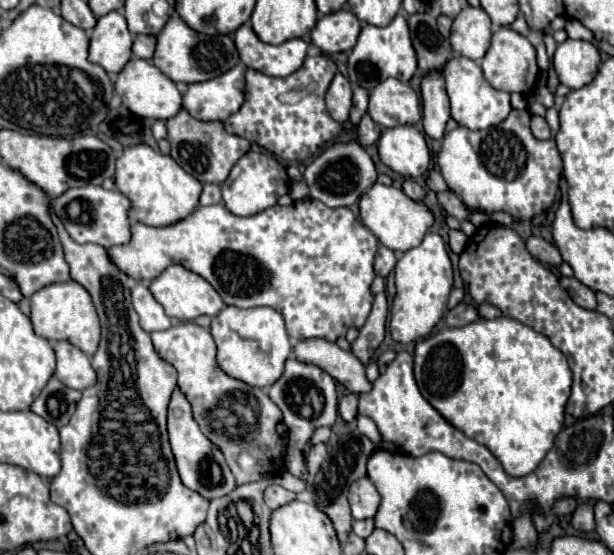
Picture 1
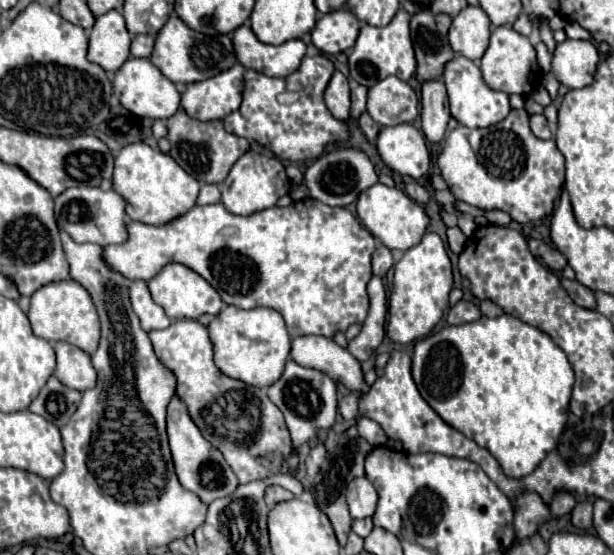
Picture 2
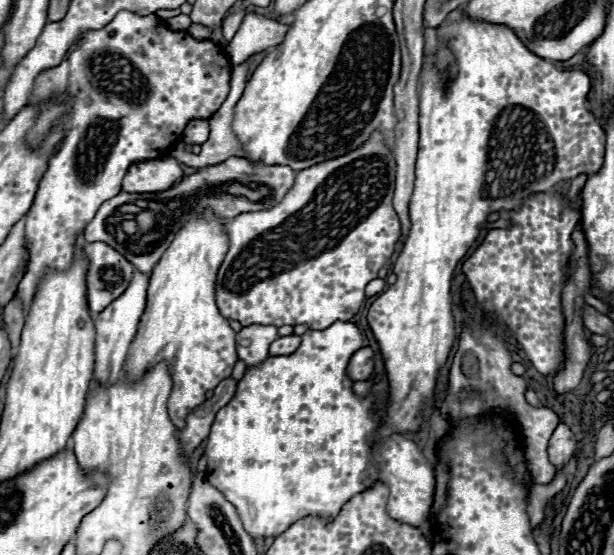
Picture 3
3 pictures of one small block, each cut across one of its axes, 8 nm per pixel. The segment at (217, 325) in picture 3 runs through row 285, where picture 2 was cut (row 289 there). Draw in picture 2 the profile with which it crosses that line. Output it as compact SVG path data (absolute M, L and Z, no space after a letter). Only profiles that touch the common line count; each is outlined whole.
M168 264L164 266L150 282L148 282L150 294L154 298L156 304L160 304L166 312L168 318L188 318L188 320L196 320L202 314L218 314L224 308L224 302L220 298L220 294L196 272L192 272L190 268L182 266L182 264Z

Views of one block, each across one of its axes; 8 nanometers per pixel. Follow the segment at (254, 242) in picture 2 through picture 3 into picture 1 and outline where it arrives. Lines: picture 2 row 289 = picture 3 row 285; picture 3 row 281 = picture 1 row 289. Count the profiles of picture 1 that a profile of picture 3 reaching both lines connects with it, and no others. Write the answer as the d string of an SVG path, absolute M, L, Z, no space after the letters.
M306 198L290 206L272 206L246 218L234 216L224 204L214 204L200 206L188 218L164 228L152 228L134 222L132 240L124 246L110 248L108 254L122 272L136 280L154 280L170 264L182 264L184 268L206 278L228 306L274 308L282 314L286 322L286 332L292 344L296 344L310 338L336 342L340 336L346 336L350 328L360 330L364 326L374 302L370 286L376 278L376 250L376 236L360 222L360 218L350 208L328 208L324 206L324 202Z

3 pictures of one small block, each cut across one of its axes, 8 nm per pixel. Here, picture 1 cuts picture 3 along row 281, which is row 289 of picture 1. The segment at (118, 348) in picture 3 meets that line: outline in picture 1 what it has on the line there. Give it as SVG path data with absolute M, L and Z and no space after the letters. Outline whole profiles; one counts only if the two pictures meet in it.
M138 282L132 288L132 304L140 316L140 326L146 332L156 332L156 330L168 330L172 326L170 318L166 316L164 308L156 302L152 292L146 288L146 284Z

